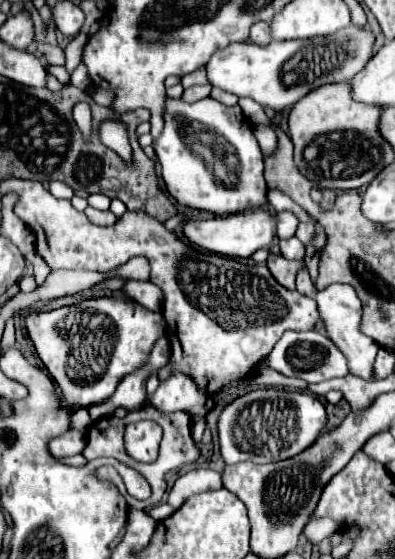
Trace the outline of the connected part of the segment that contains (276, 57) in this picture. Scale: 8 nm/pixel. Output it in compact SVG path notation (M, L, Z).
M350 23L350 27L344 27L334 35L308 41L272 41L266 47L254 45L250 41L234 43L212 55L210 63L206 65L206 73L210 85L230 91L238 97L250 97L262 107L282 111L314 91L314 87L350 81L372 59L372 49L374 33L370 25L358 27Z

